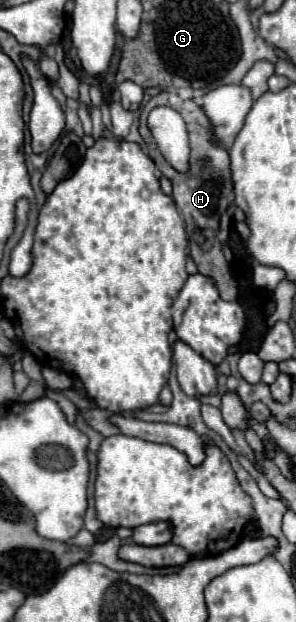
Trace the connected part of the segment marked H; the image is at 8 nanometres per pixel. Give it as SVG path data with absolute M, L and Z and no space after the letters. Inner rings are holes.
M161 92L161 94L153 96L143 106L141 116L139 116L139 134L145 140L145 148L147 148L149 158L157 164L161 174L167 176L171 180L171 184L173 184L173 200L175 200L175 206L179 208L179 212L183 214L183 218L185 218L187 234L189 234L189 250L191 250L189 254L191 254L193 262L197 264L197 270L203 276L209 276L209 278L215 280L219 296L223 300L235 300L237 298L237 282L235 282L235 278L231 274L231 266L225 260L225 256L221 252L221 244L217 240L219 216L227 210L227 206L233 204L233 182L231 182L231 172L229 172L229 154L227 154L227 150L223 150L223 148L219 148L219 146L215 146L211 142L211 138L213 138L211 122L207 120L201 106L195 104L193 100L183 100L181 96L177 96L173 92ZM157 106L171 106L187 122L187 130L189 130L189 138L191 138L191 172L187 172L187 174L181 174L181 172L173 170L165 162L165 158L157 150L155 140L149 134L147 114Z

